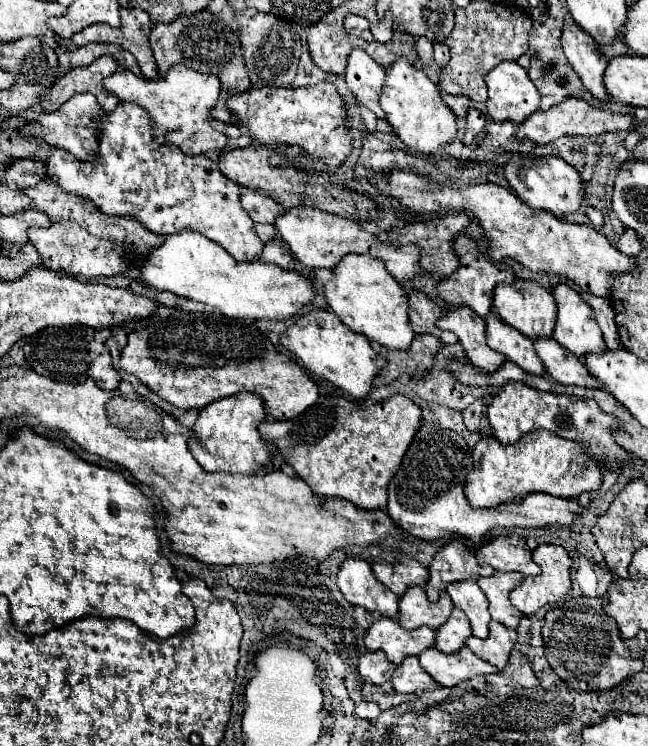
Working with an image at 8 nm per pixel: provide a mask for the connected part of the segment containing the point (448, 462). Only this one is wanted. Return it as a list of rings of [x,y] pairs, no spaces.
[[[422,423],[410,443],[398,473],[388,485],[388,515],[408,535],[418,539],[438,539],[442,535],[468,537],[480,541],[494,527],[540,527],[540,525],[570,525],[574,513],[582,507],[574,499],[554,497],[548,493],[528,493],[522,501],[502,503],[492,509],[476,509],[468,503],[464,487],[472,469],[472,455],[462,435],[442,429],[434,423]]]

